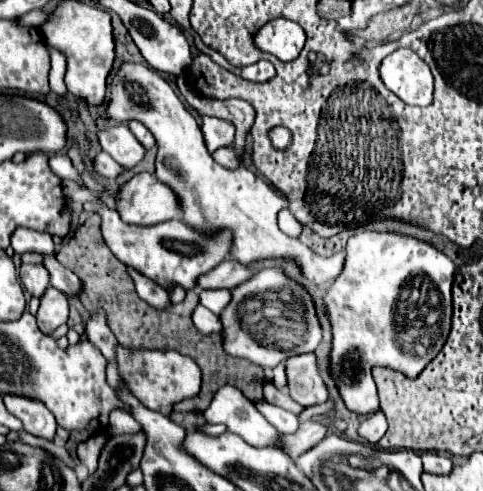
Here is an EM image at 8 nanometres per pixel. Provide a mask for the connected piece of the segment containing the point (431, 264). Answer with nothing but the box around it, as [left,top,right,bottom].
[324,232,454,416]

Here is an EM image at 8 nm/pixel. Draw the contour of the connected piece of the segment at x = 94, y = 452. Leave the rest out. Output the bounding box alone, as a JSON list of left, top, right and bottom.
[78,436,108,472]

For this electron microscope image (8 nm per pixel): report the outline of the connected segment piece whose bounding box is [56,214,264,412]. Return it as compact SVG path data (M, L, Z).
M92 214L86 222L78 224L76 232L72 234L72 240L64 242L62 250L56 254L58 262L80 278L80 292L78 298L84 304L88 312L94 312L96 308L104 308L108 316L108 324L118 338L120 344L132 346L132 348L150 348L150 350L178 350L180 354L190 356L202 370L202 390L198 396L184 400L174 406L176 412L188 412L196 410L202 412L208 408L212 396L216 390L224 384L240 388L240 392L250 398L250 400L260 400L262 398L262 380L264 380L264 370L244 358L234 358L228 356L222 350L222 336L220 334L202 334L196 330L192 324L192 310L196 308L196 298L198 292L192 290L186 294L184 302L176 306L166 306L164 310L158 310L144 302L136 290L134 282L126 272L126 266L112 256L110 248L106 246L102 234L100 234L100 216Z

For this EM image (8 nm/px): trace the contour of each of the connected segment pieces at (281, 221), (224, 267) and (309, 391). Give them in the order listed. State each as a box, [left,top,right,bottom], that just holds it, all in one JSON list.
[[278,210,302,238],[198,260,254,290],[286,354,328,408]]

